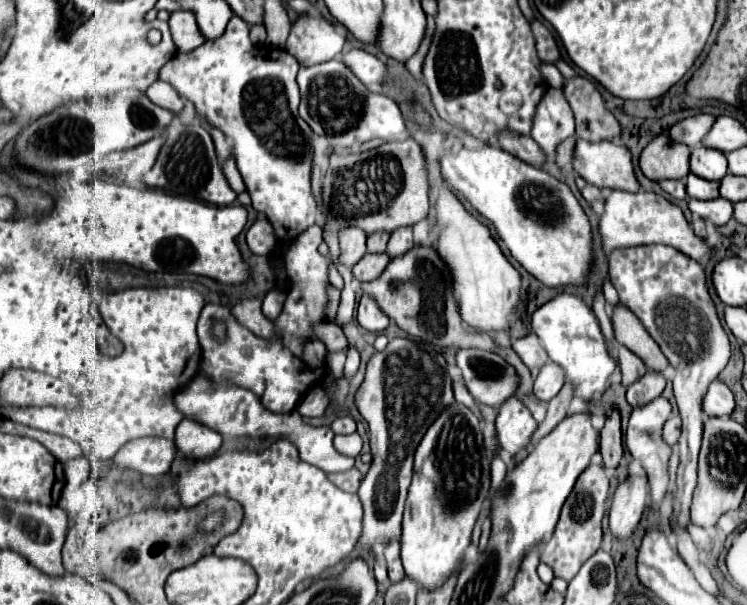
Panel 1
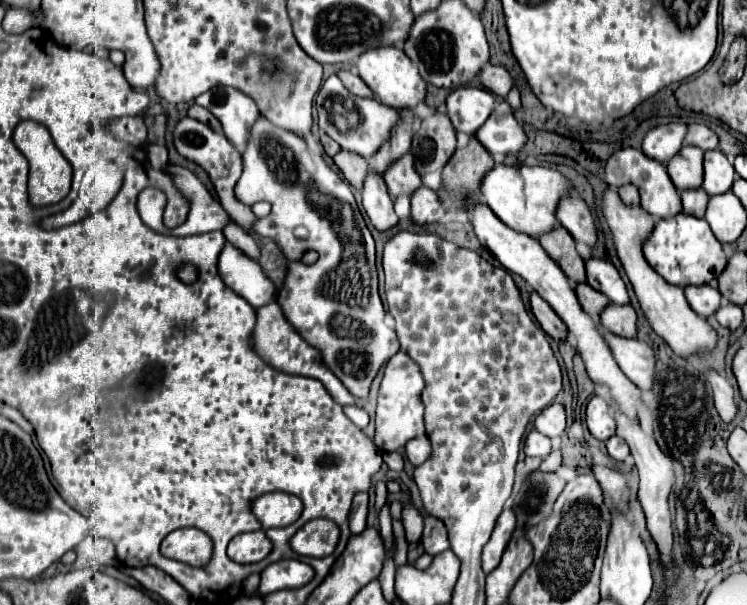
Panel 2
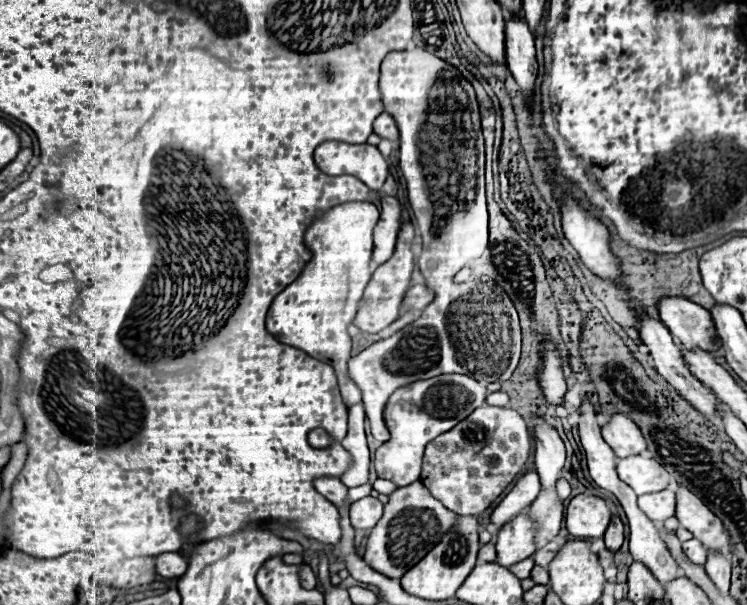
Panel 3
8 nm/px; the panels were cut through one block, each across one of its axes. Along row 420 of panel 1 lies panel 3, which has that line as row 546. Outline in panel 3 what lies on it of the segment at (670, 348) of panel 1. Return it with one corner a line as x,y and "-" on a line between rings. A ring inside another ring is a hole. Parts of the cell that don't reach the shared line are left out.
696,538
686,540
686,542
682,544
682,548
684,548
684,554
686,554
694,564
698,564
698,566
706,564
708,552
706,552
706,548
700,544
700,540
696,540

